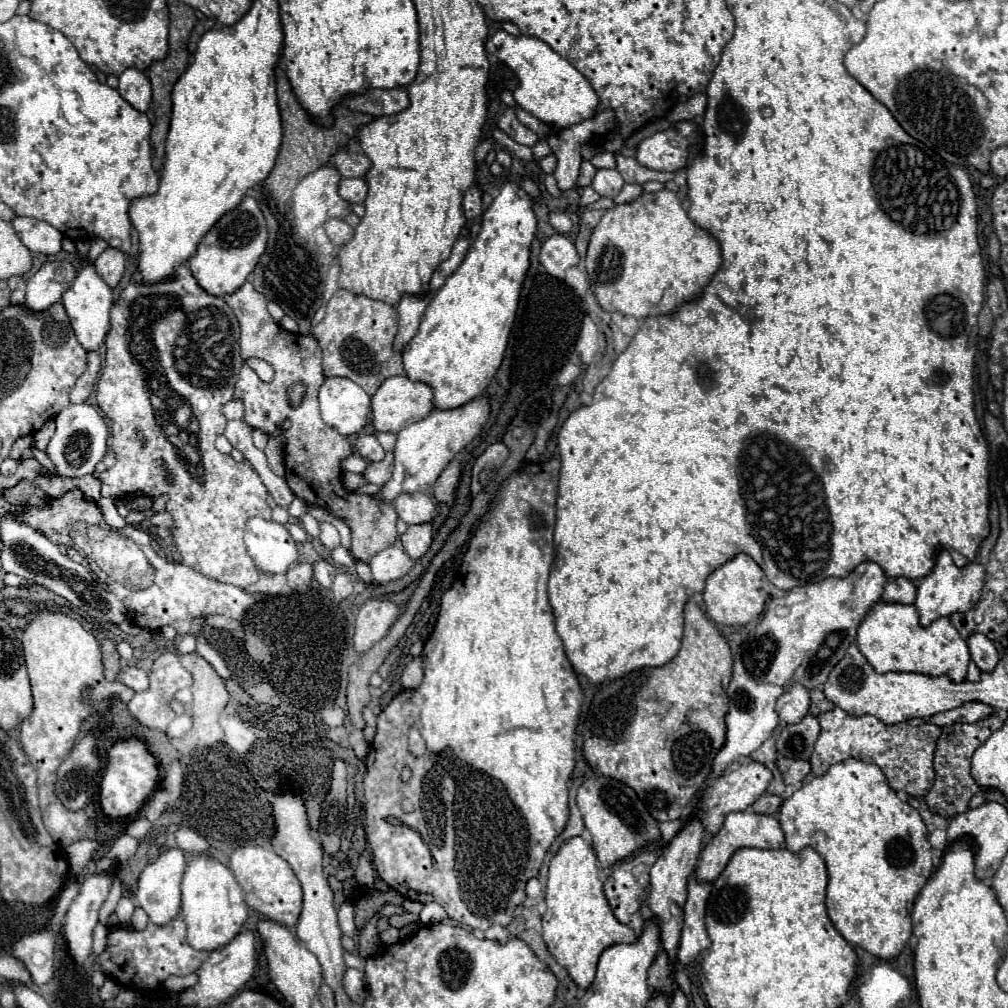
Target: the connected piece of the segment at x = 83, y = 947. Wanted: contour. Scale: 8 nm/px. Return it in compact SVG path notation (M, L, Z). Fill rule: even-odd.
M86 875L86 879L82 879L80 893L66 913L62 933L66 939L66 951L76 961L76 965L82 965L92 953L92 931L98 923L100 905L108 897L108 889L108 875Z

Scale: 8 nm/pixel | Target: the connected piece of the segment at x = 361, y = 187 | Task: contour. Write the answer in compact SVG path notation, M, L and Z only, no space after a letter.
M340 179L338 193L348 203L362 203L366 199L368 187L366 187L364 179Z

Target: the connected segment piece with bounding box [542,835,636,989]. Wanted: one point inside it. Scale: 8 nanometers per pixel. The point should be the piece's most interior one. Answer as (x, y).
(578, 924)

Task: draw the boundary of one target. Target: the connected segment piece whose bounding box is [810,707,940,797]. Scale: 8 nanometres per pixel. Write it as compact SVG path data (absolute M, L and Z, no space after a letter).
M834 709L828 713L818 715L820 719L820 737L814 745L814 753L810 757L812 773L824 775L834 763L840 763L844 759L860 759L866 763L874 763L882 769L886 775L890 787L894 791L906 791L914 797L924 797L930 787L934 785L934 747L940 735L940 727L934 723L922 723L922 725L908 725L908 723L894 723L886 725L874 715L850 715L842 709Z

